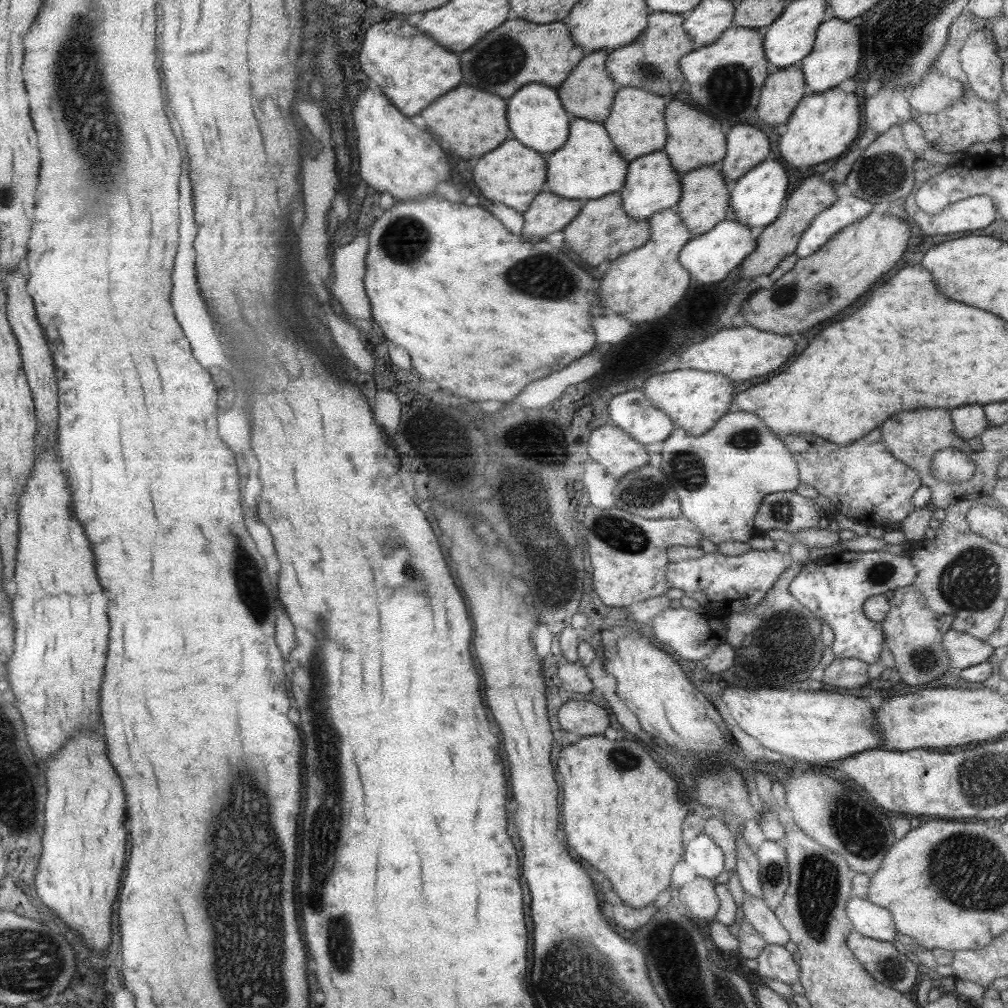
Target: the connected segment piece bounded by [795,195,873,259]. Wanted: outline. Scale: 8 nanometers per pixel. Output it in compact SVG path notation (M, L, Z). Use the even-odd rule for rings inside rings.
M842 196L830 208L814 217L806 232L800 237L795 255L806 258L818 252L835 234L843 228L856 224L872 211L873 204L857 196Z

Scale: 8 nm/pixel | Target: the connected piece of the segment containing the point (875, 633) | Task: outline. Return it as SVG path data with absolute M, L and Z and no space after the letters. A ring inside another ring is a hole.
M848 551L834 556L819 558L806 563L798 576L794 577L789 592L796 600L807 606L816 618L822 618L834 632L831 646L836 658L856 658L870 665L880 661L883 642L883 624L870 620L863 611L863 604L872 596L885 594L888 591L912 585L916 581L917 571L911 557L896 556L887 551L861 552Z

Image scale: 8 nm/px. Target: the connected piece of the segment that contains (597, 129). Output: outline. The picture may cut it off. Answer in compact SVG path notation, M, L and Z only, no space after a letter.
M574 117L568 140L548 158L548 188L567 199L599 199L623 190L628 166L629 162L616 150L602 124Z

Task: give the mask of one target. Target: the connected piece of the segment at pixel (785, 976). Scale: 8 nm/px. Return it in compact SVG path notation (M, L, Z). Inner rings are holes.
M767 944L756 959L756 971L764 978L780 980L792 985L800 980L800 965L785 946Z

